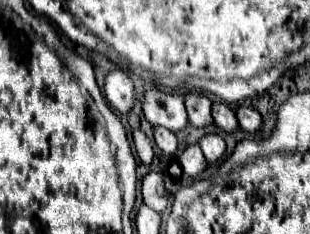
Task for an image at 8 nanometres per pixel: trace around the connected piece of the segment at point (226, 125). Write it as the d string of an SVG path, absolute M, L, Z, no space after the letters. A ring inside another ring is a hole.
M214 104L212 106L212 118L214 118L214 124L224 130L224 132L234 132L238 130L238 124L236 124L236 116L234 112L226 106L226 104Z

